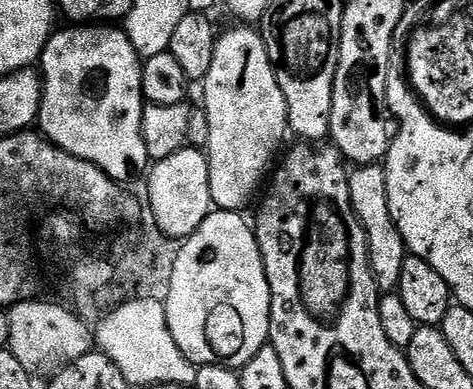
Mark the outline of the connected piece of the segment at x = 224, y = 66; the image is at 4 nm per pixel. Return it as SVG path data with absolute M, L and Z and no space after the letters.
M251 25L235 26L216 38L213 66L204 77L201 90L202 110L209 121L205 154L207 164L211 166L212 204L220 211L242 212L243 206L254 197L259 182L261 187L268 178L280 154L279 146L283 138L288 138L289 128L285 93L281 93L281 85L277 85L262 34Z

